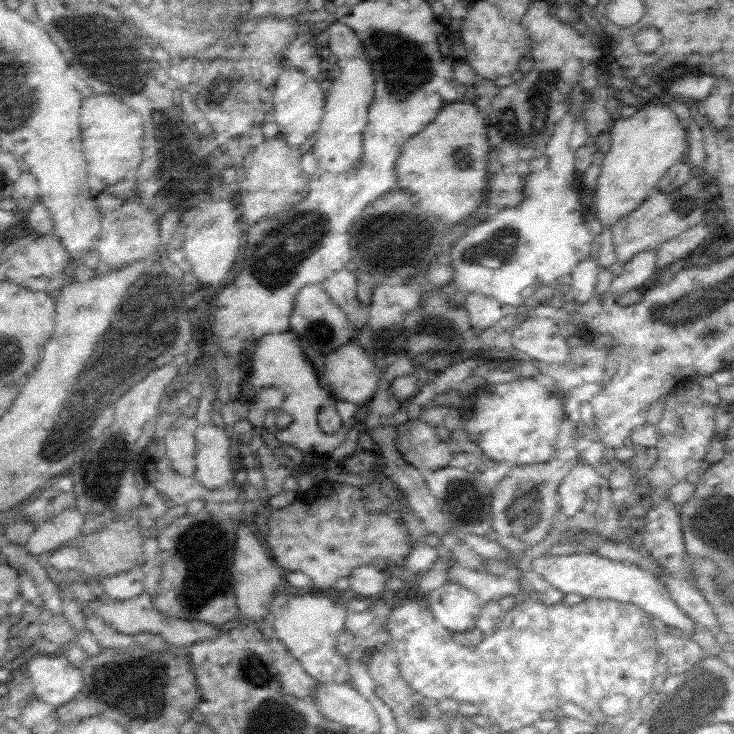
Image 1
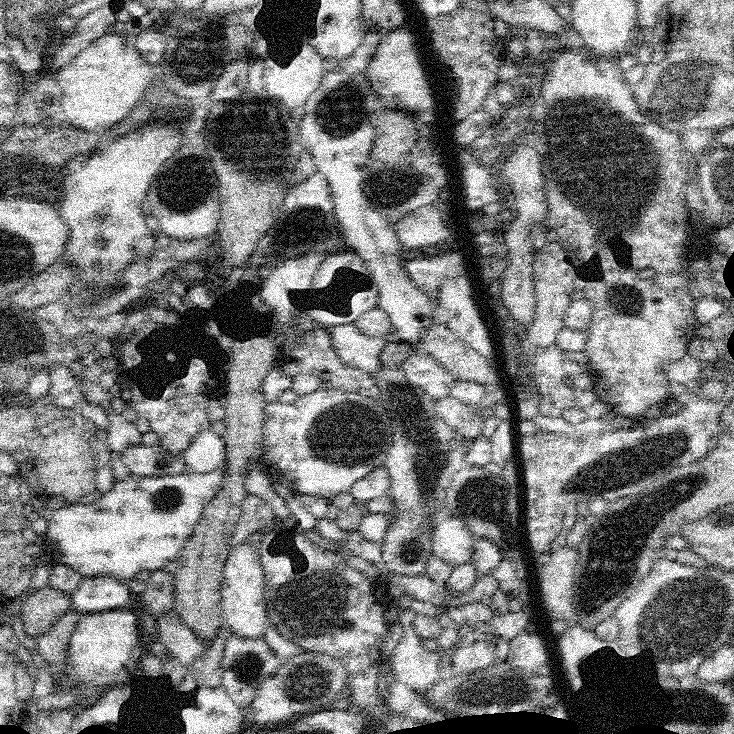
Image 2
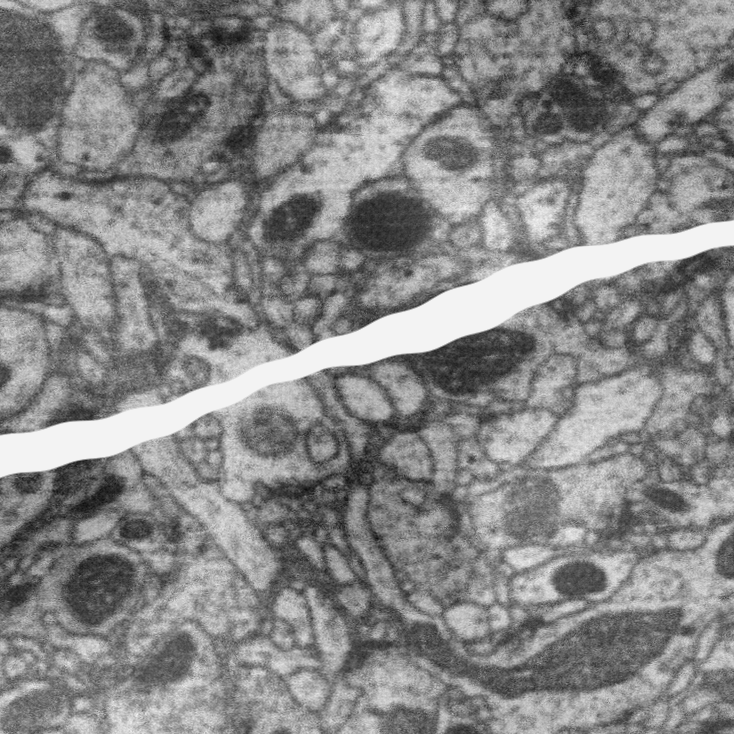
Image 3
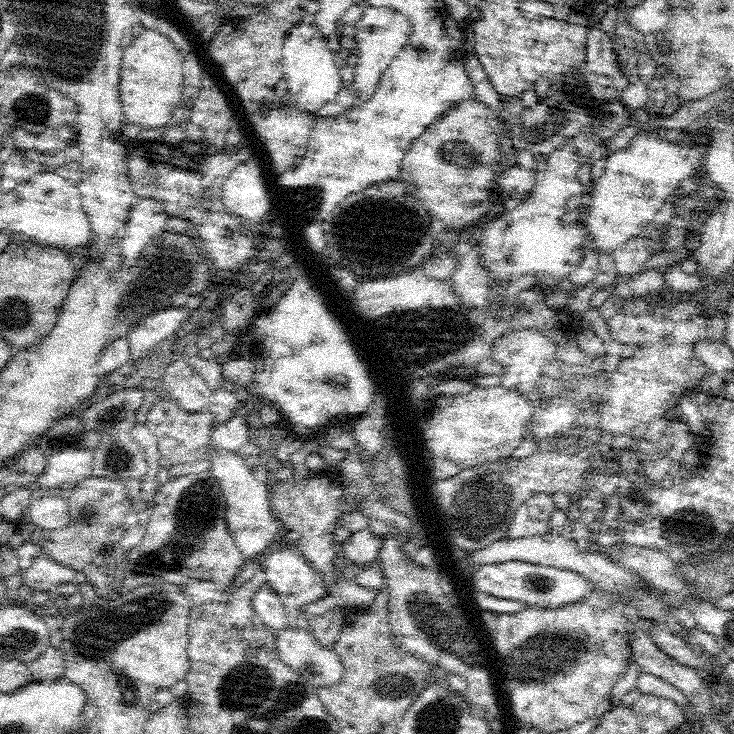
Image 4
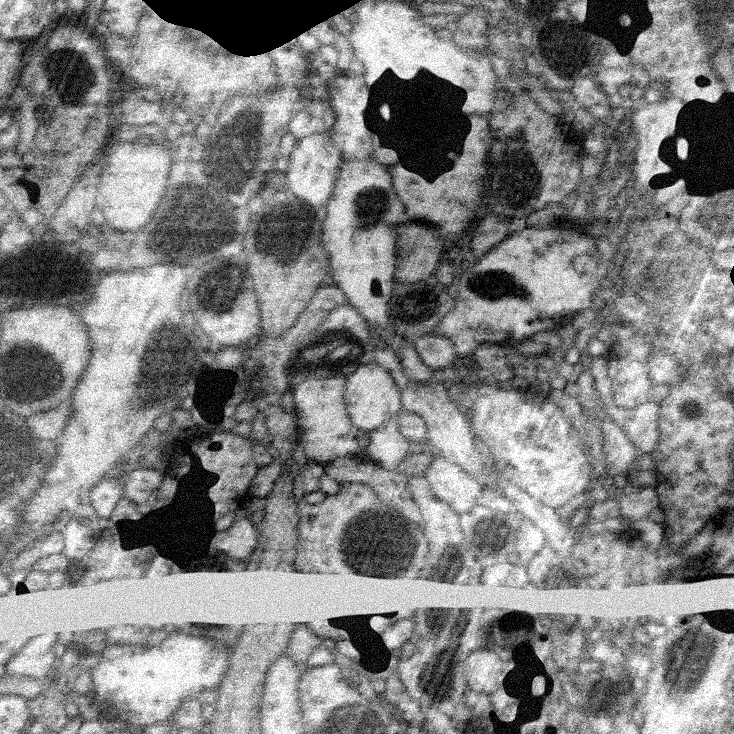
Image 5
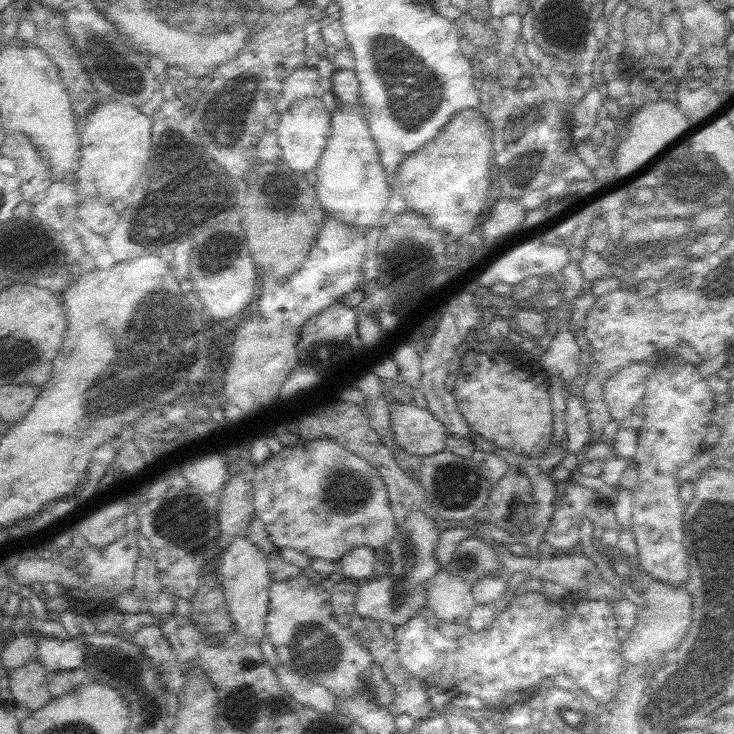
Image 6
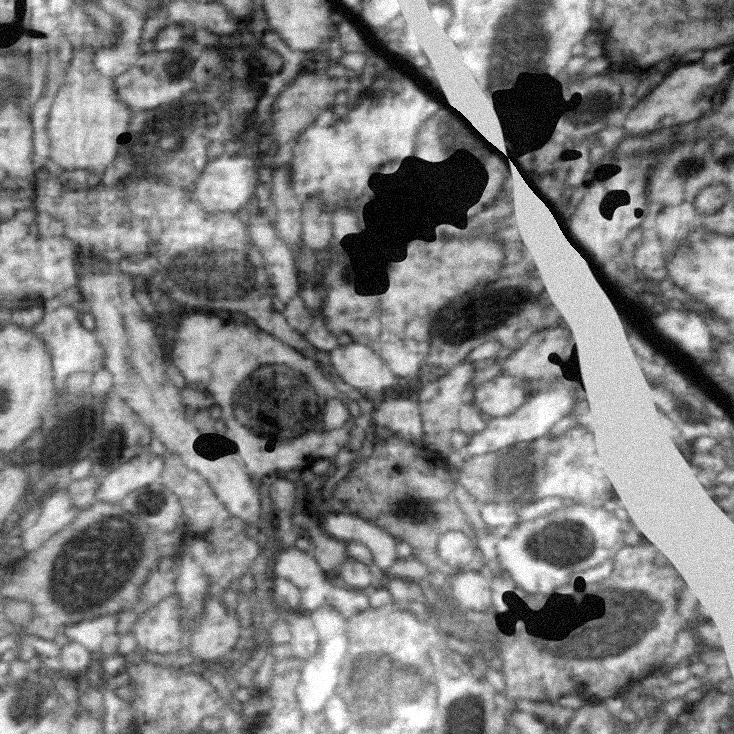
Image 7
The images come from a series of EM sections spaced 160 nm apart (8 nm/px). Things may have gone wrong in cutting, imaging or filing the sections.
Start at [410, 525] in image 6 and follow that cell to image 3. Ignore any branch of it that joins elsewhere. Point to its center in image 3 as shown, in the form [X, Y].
[258, 652]

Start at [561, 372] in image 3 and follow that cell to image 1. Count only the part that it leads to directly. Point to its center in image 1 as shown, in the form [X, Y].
[538, 337]

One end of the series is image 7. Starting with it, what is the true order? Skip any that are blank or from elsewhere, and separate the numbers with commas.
7, 3, 4, 1, 6, 5, 2

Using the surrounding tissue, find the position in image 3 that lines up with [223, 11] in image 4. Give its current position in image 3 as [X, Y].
[209, 29]

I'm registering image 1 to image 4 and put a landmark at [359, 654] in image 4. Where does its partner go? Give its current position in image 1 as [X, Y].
[374, 683]

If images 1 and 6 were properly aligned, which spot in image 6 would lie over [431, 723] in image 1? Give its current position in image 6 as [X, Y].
[426, 713]

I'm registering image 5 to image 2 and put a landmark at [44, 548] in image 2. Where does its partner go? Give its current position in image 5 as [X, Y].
[85, 698]

